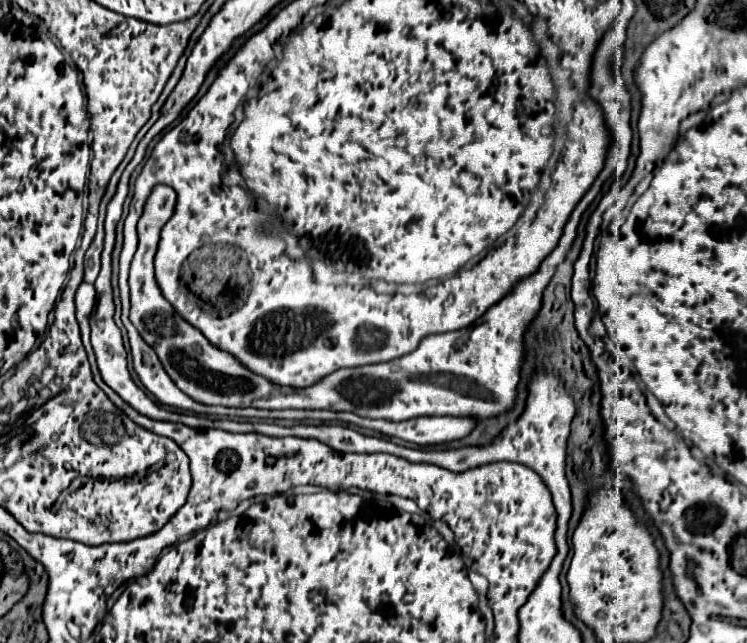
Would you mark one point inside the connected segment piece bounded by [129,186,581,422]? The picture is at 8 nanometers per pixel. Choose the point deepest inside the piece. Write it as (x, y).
(472, 372)

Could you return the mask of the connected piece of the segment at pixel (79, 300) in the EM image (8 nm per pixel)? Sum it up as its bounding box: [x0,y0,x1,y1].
[75,282,95,342]

